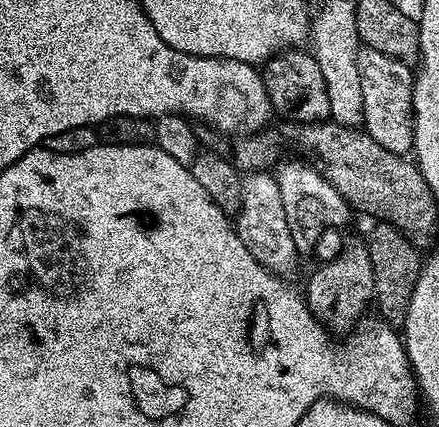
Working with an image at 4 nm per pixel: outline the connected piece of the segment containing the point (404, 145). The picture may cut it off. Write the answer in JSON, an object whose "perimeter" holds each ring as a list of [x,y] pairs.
{"perimeter":[[[368,46],[360,49],[357,64],[361,68],[361,92],[365,99],[362,129],[373,136],[381,148],[389,148],[394,154],[410,155],[415,145],[412,67],[392,54],[377,52],[377,48]]]}

